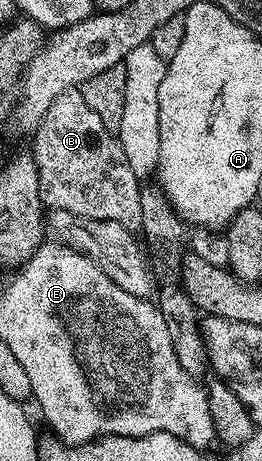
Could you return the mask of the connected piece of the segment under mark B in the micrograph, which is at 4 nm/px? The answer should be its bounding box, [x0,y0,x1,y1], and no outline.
[32,90,141,232]

